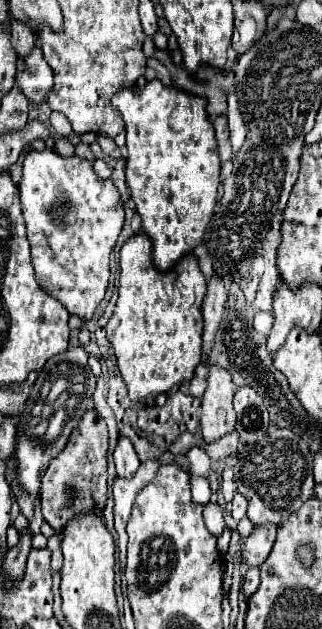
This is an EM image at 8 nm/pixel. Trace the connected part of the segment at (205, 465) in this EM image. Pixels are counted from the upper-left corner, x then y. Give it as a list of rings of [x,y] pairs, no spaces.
[[[193,446],[193,448],[185,454],[185,458],[187,458],[187,462],[189,462],[189,474],[191,474],[191,476],[205,476],[205,478],[211,476],[211,490],[217,492],[219,480],[217,480],[215,470],[211,468],[211,460],[209,460],[209,456],[203,452],[203,448]]]

